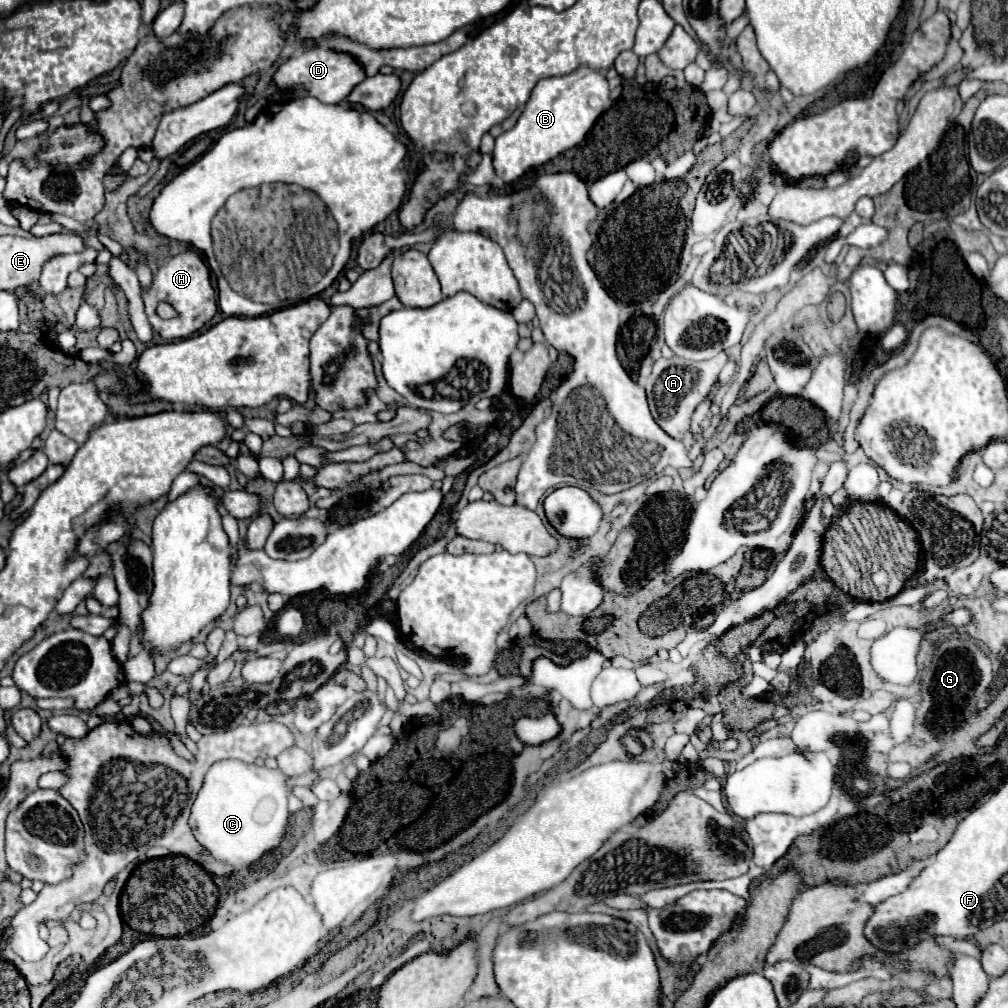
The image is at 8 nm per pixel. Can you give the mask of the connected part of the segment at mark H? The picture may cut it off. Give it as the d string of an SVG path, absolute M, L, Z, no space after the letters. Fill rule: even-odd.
M186 250L180 252L168 260L164 260L158 270L152 274L152 286L142 290L142 300L144 300L144 308L146 308L146 316L148 322L152 326L152 330L156 330L164 340L176 340L176 338L188 338L194 332L198 332L206 322L210 322L214 318L214 314L218 312L216 306L216 292L210 284L210 270L206 268L204 260L200 258L200 254L196 250ZM158 302L170 302L176 310L178 310L178 318L172 320L162 320L156 314L156 306Z

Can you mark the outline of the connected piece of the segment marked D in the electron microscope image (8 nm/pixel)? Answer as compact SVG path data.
M320 46L304 50L300 58L288 58L274 74L274 82L278 84L278 88L290 92L290 98L314 96L324 104L340 104L364 78L364 68L360 68L360 64L352 60L352 56L344 56L344 52L332 52L330 48Z

